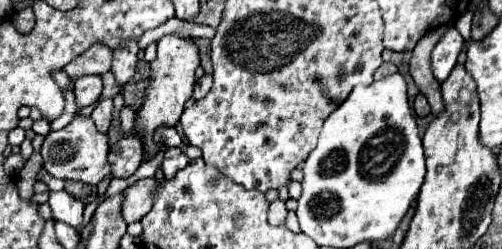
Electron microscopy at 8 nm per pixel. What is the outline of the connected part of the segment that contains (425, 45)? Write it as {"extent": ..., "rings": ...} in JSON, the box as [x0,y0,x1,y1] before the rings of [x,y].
{"extent":[409,26,449,116],"rings":[[[441,26],[435,28],[433,32],[429,32],[425,38],[421,38],[413,50],[411,62],[409,62],[409,74],[413,76],[417,88],[421,94],[427,96],[431,112],[437,116],[439,112],[443,112],[443,100],[441,100],[441,84],[433,78],[431,74],[431,50],[435,46],[435,42],[445,34],[449,26]]]}

